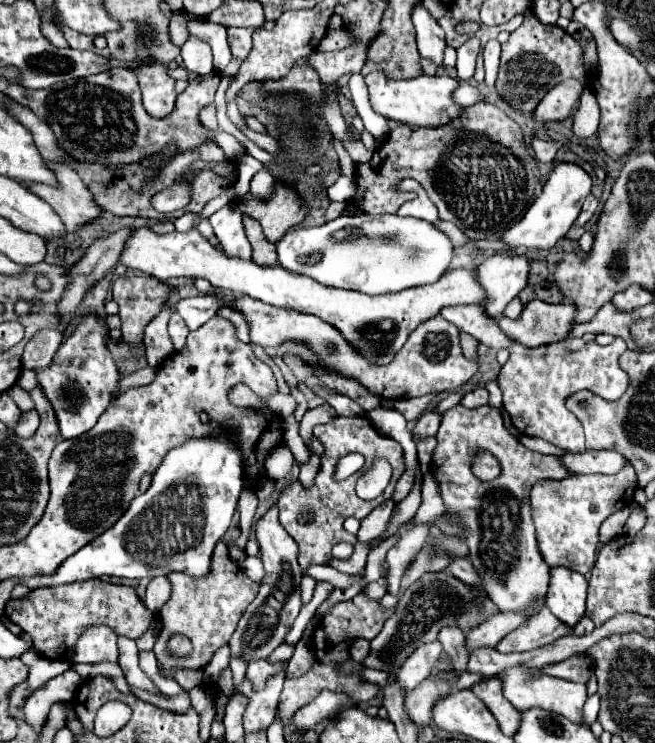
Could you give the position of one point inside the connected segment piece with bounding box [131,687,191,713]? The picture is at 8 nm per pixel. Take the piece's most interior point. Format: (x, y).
(180, 703)

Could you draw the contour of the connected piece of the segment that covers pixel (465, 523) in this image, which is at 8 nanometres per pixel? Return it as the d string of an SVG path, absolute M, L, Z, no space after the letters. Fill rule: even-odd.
M455 405L441 417L441 427L437 433L437 449L433 453L433 475L439 481L440 496L445 503L445 513L439 515L433 523L435 531L441 531L445 535L455 535L461 539L469 549L469 559L479 573L483 589L489 593L491 601L499 607L503 613L521 613L529 609L533 603L543 601L549 585L549 565L543 561L543 555L539 553L537 539L535 539L535 527L531 521L531 509L529 509L529 491L531 487L541 479L563 479L571 475L557 457L541 455L537 451L527 449L515 435L509 433L509 429L503 425L501 413L495 411L495 407L483 405L475 409L467 409L463 405ZM477 451L491 451L493 457L497 457L501 465L501 475L493 481L479 481L473 475L473 459L477 457Z

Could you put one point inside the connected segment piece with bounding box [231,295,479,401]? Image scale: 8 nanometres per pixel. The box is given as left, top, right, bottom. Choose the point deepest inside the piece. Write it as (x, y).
(431, 361)

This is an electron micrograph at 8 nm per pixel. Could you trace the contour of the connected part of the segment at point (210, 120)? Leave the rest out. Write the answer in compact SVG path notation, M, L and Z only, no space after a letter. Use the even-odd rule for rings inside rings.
M211 103L211 105L207 105L205 109L203 109L203 113L199 115L199 119L203 121L203 125L207 127L207 129L217 129L217 115L215 115L215 105Z

